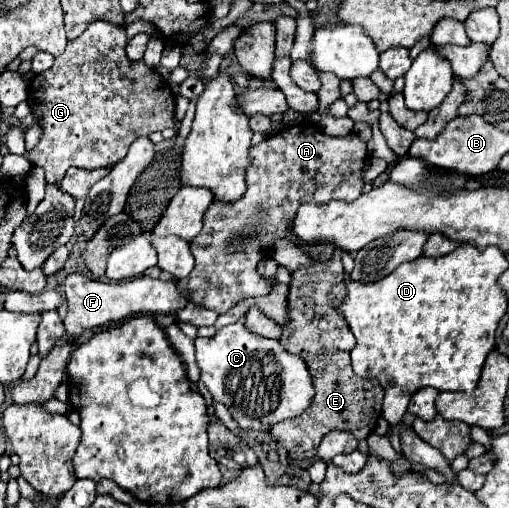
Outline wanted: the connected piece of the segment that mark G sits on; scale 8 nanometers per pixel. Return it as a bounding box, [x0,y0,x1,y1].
[25,21,175,185]

